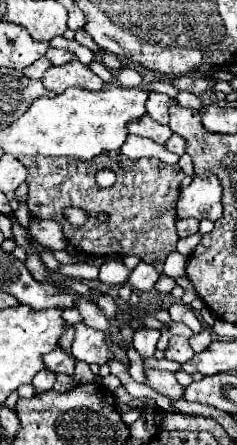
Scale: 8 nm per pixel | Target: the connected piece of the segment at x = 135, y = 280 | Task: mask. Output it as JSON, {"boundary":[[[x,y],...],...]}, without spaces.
{"boundary":[[[142,261],[142,263],[138,263],[138,265],[130,271],[128,285],[130,285],[134,291],[150,291],[150,289],[154,289],[158,277],[160,277],[160,275],[154,271],[154,267],[152,267],[152,265],[146,265],[146,263]]]}

